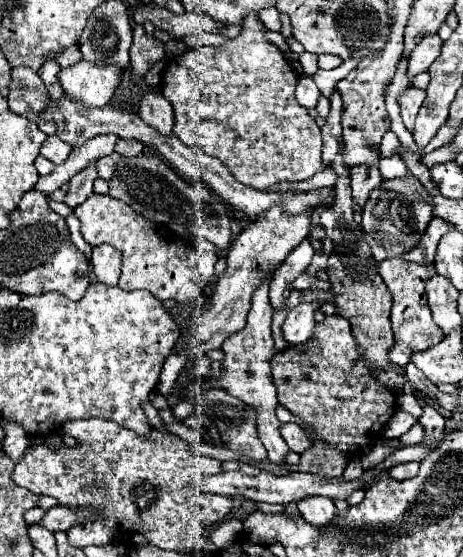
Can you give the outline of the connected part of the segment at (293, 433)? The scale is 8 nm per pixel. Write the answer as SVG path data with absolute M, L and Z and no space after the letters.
M282 423L280 433L290 445L290 451L302 455L306 449L310 449L310 437L296 423Z

